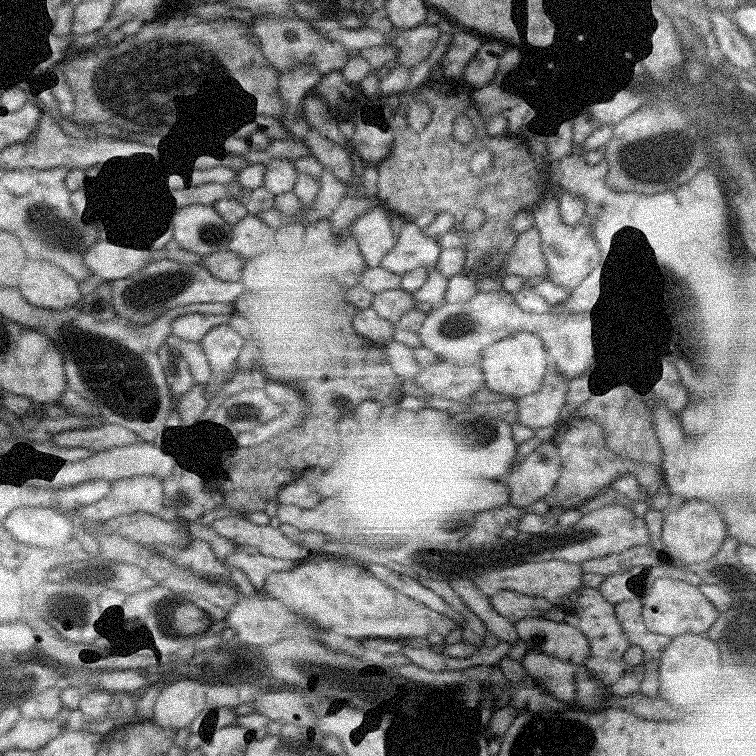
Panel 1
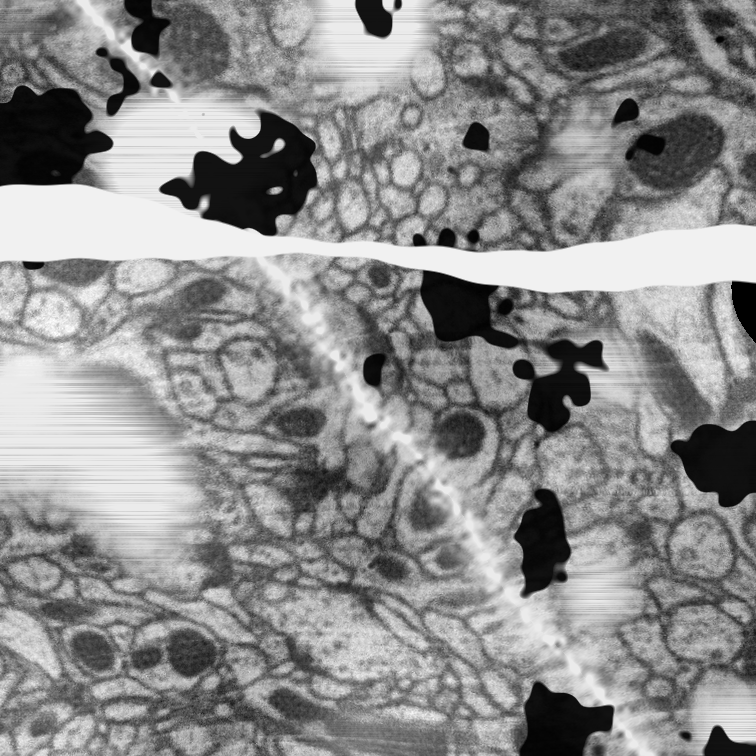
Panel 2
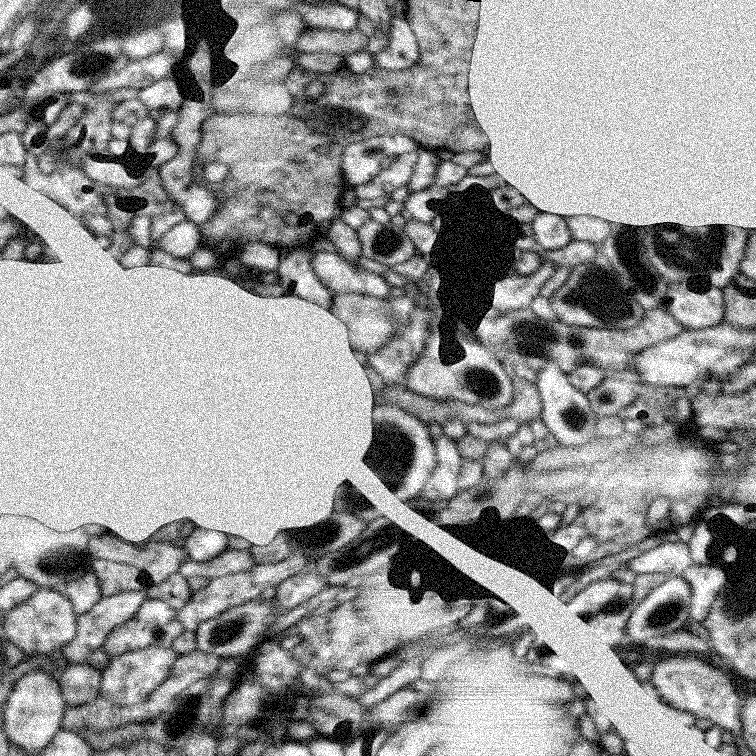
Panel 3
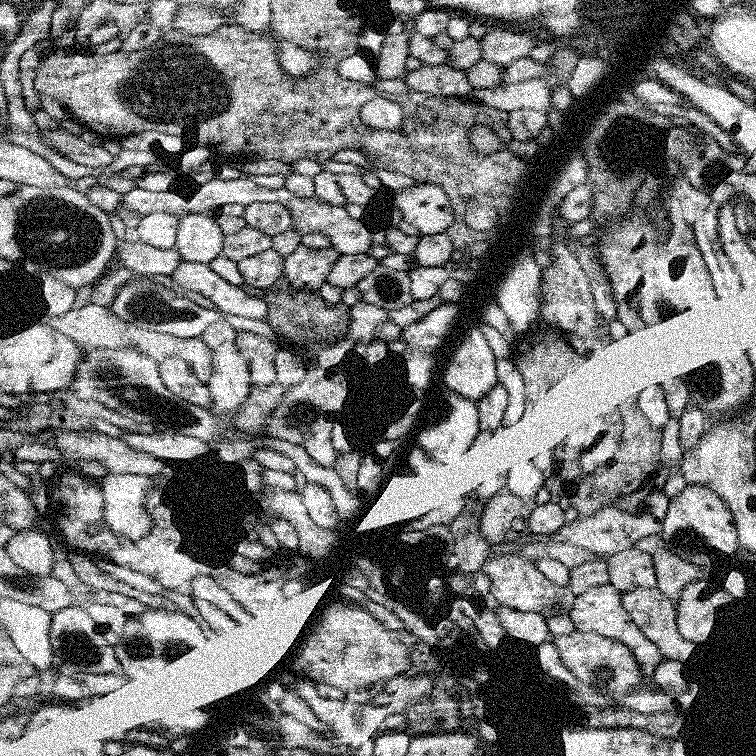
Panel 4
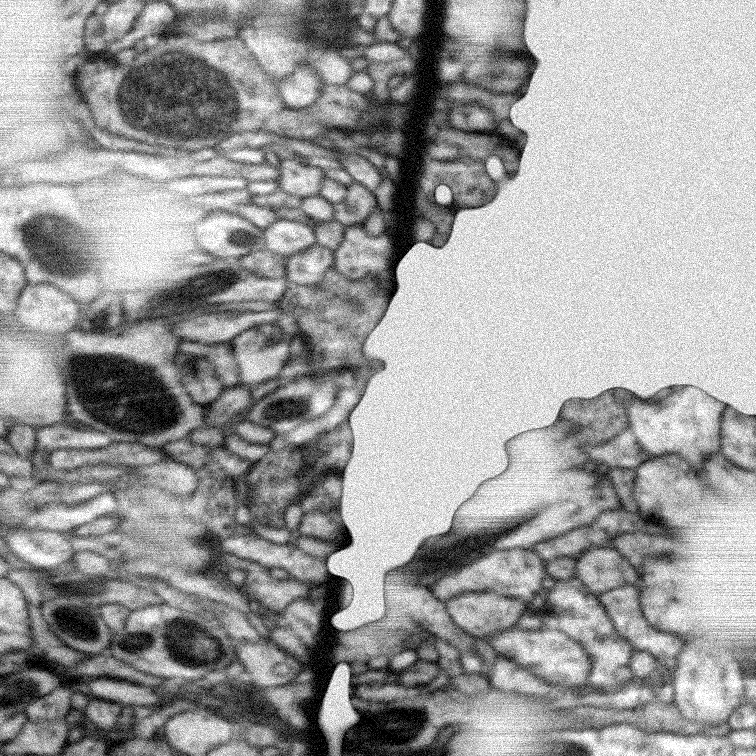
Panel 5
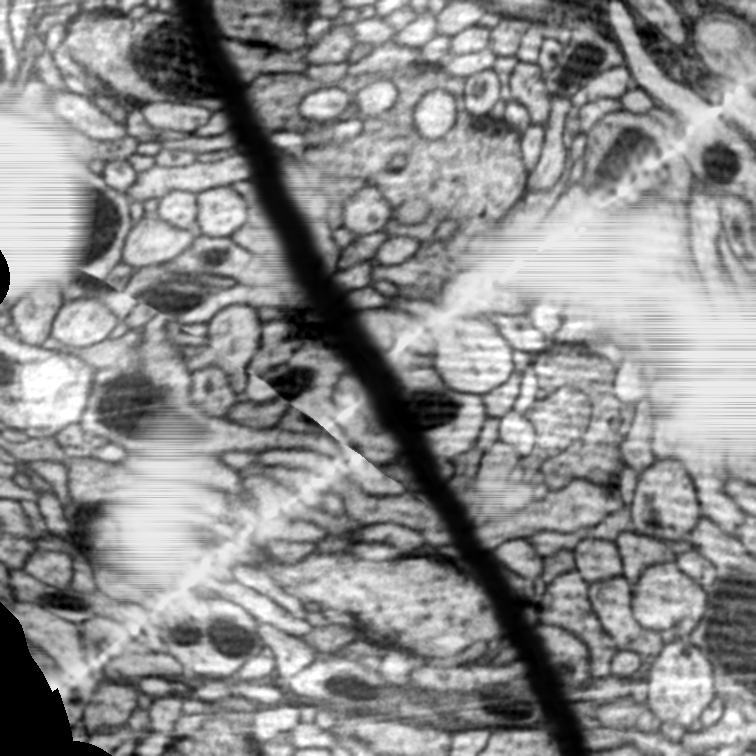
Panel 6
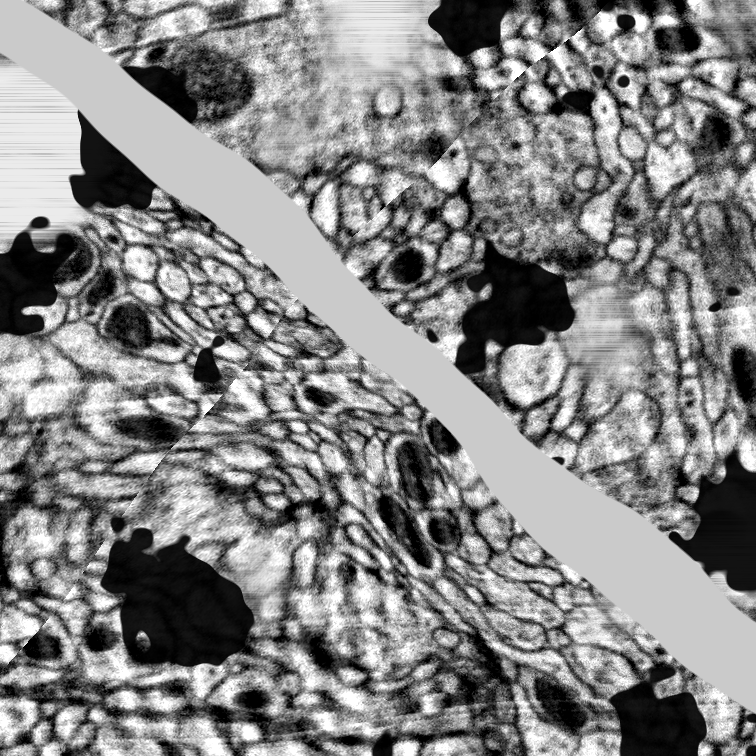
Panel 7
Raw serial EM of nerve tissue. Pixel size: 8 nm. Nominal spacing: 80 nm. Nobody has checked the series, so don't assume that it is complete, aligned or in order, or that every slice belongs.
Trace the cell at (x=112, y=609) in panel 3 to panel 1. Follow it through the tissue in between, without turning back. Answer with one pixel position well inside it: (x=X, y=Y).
(x=629, y=613)

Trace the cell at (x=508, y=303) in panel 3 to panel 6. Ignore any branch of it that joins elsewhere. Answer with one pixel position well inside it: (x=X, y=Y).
(x=216, y=255)

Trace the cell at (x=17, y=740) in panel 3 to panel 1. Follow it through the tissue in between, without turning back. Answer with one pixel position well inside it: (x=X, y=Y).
(x=688, y=673)

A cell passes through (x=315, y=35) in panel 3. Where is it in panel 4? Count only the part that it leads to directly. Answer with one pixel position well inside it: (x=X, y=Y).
(x=440, y=80)

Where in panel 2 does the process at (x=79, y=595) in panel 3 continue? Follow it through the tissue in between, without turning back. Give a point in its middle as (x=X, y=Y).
(x=672, y=593)

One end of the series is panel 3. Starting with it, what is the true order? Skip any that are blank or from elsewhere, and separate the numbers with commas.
3, 7, 4, 6, 2, 5, 1

